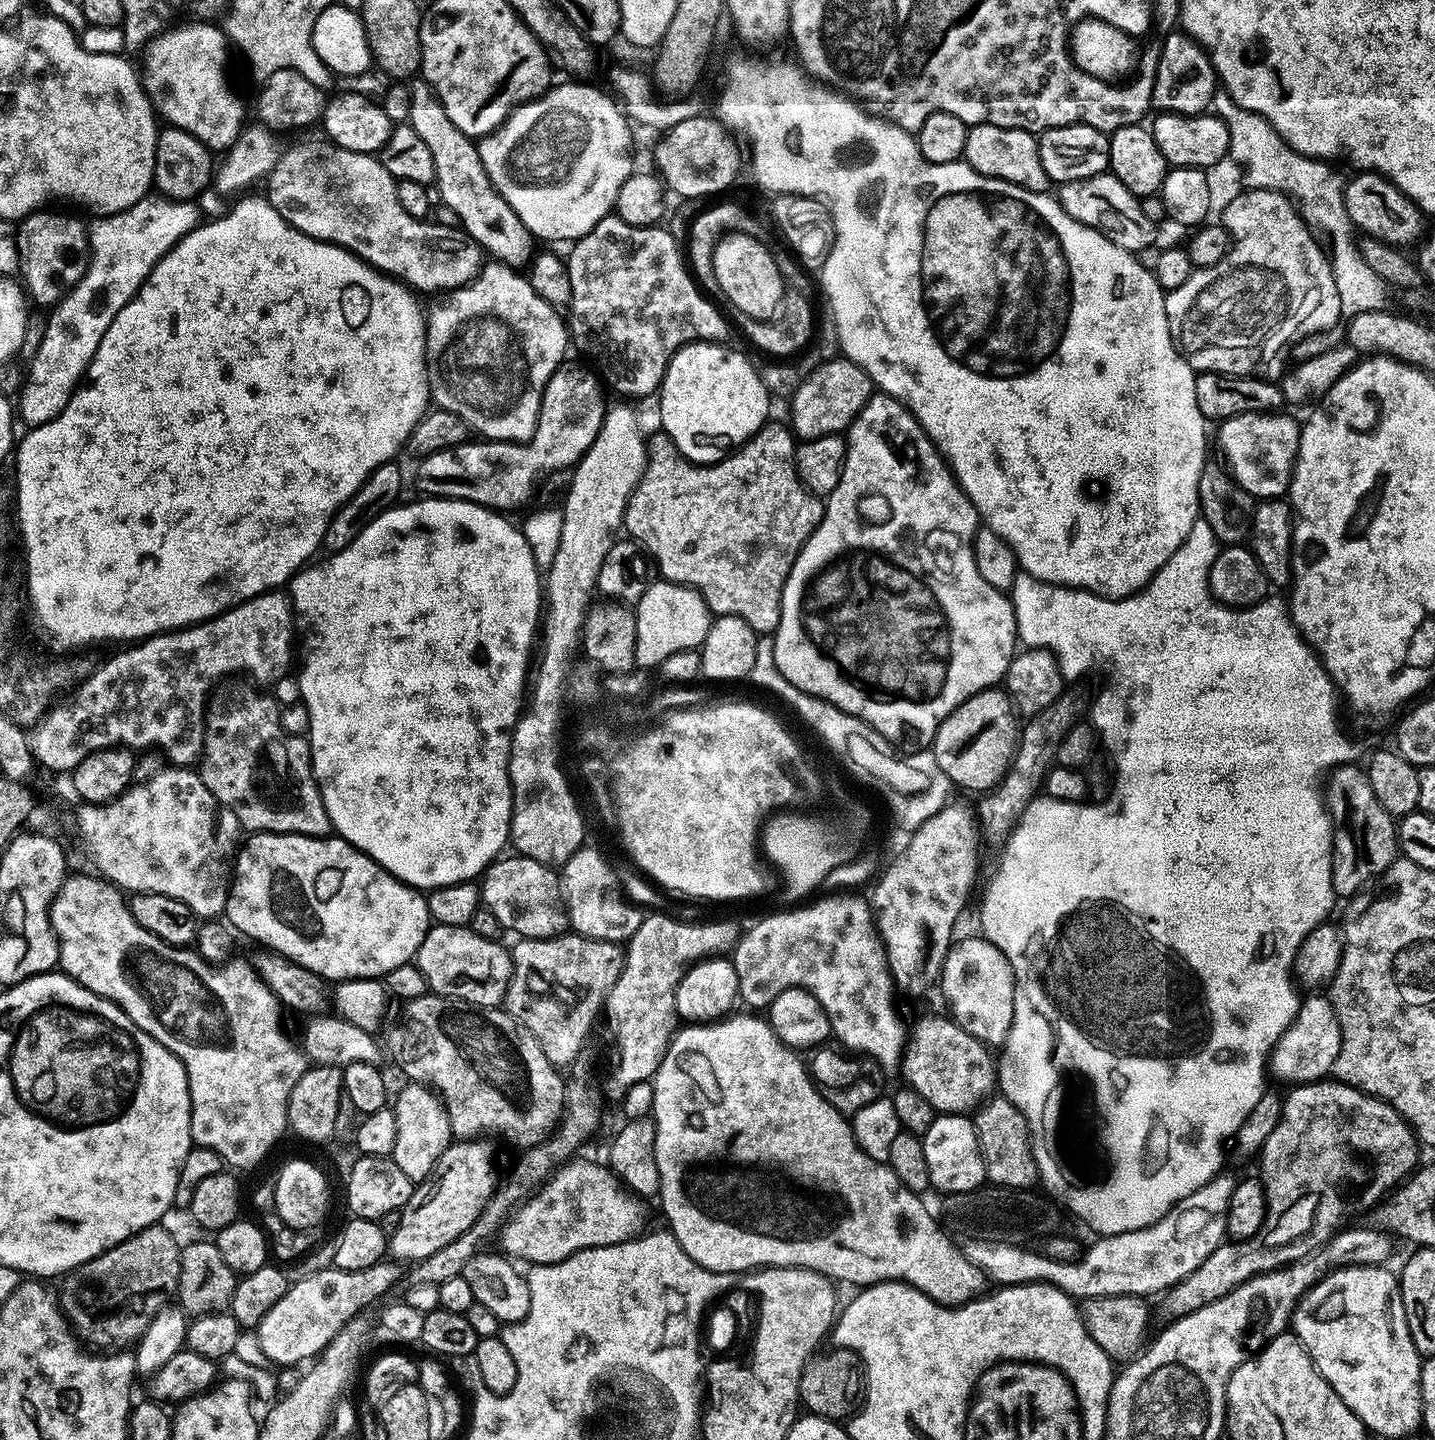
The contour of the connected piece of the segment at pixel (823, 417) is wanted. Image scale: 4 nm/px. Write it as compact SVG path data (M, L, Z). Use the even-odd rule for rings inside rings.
M837 358L819 363L811 375L801 382L797 392L791 397L792 419L790 428L800 440L813 440L823 436L847 433L856 415L874 395L874 385L853 360Z

